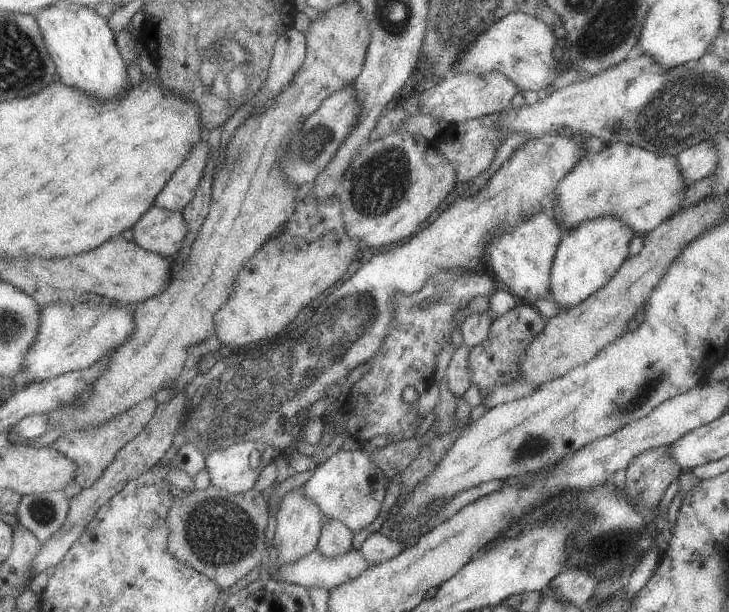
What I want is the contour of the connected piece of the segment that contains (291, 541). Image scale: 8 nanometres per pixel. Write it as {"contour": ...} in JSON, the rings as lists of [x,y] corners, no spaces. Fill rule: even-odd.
{"contour":[[[301,486],[283,494],[275,516],[276,528],[272,545],[277,552],[277,563],[293,564],[315,550],[321,531],[323,516],[321,510],[309,500],[305,500]]]}

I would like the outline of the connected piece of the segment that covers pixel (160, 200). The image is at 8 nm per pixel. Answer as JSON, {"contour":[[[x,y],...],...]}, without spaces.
{"contour":[[[199,140],[197,144],[191,146],[187,158],[175,168],[173,174],[171,174],[170,180],[163,186],[163,189],[157,194],[153,205],[158,208],[165,208],[169,211],[181,211],[195,195],[195,192],[199,186],[201,180],[201,174],[203,174],[203,168],[205,168],[205,162],[209,160],[209,142],[205,140]]]}

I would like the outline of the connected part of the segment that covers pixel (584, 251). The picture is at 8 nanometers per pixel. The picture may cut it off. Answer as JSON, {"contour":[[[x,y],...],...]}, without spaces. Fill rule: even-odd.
{"contour":[[[611,216],[581,222],[577,228],[562,234],[549,276],[549,298],[555,302],[559,313],[581,304],[613,278],[617,268],[629,257],[628,245],[633,234],[631,228]]]}

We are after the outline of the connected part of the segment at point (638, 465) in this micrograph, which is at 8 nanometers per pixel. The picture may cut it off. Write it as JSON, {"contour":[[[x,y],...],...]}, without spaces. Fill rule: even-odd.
{"contour":[[[667,446],[637,454],[626,470],[624,487],[631,504],[643,512],[654,513],[664,491],[681,472],[667,454]]]}

